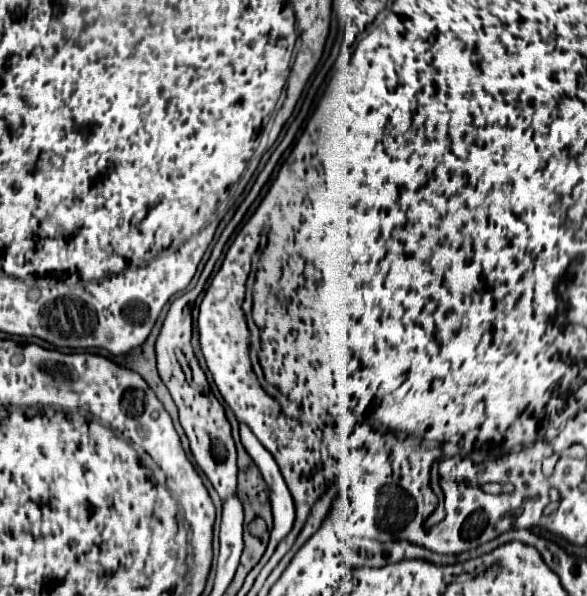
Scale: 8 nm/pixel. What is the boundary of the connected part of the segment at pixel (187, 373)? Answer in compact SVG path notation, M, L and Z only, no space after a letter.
M298 114L291 123L286 136L273 151L270 159L258 175L251 191L238 207L233 218L227 224L220 238L214 245L212 254L199 277L197 285L192 291L188 291L188 293L184 293L182 297L174 299L174 303L170 305L168 315L166 315L164 323L162 323L160 335L158 335L158 339L156 339L158 373L160 373L164 385L168 387L168 391L170 391L170 395L172 395L172 399L174 399L178 411L180 411L180 423L182 423L182 427L184 427L188 439L190 439L190 449L192 449L192 453L194 453L194 457L196 457L196 463L202 467L202 471L206 473L206 477L210 479L210 483L214 485L214 489L218 491L218 495L222 497L222 501L236 493L236 473L238 473L238 467L236 467L236 447L234 447L234 439L232 439L232 433L230 433L230 423L228 423L228 419L226 419L224 407L222 407L222 403L216 399L216 395L210 391L206 373L204 373L204 369L198 365L198 359L196 359L194 349L192 349L192 343L190 343L190 341L192 341L192 307L194 307L196 297L204 291L205 284L212 274L215 263L221 257L225 244L242 223L249 207L258 197L264 185L270 180L277 163L285 150L295 141L297 137L295 135L301 131L309 115L310 114Z

